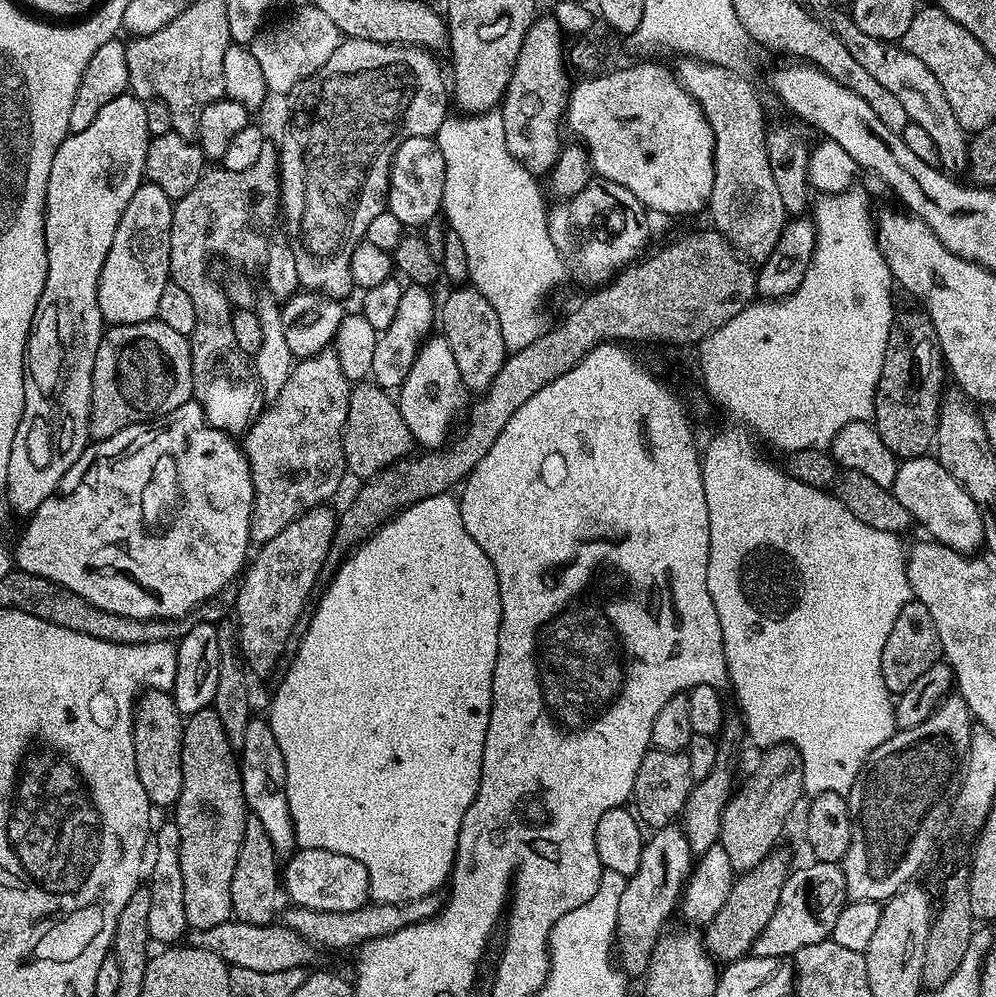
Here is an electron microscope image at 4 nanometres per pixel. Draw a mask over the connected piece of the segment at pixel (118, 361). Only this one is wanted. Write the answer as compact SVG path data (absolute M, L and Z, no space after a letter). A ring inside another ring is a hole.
M159 319L147 320L141 324L114 324L105 331L100 339L100 345L94 358L94 374L92 375L92 397L90 398L90 418L88 419L88 434L93 441L105 440L118 430L126 430L135 424L147 424L149 420L159 420L161 416L170 414L170 410L178 410L188 400L193 399L192 394L192 346L189 337L178 334L171 326L161 324Z

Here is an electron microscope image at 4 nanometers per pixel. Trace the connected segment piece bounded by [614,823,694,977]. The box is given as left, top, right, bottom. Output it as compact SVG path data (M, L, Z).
M670 823L664 828L655 829L651 835L644 841L642 862L638 862L638 870L633 876L627 877L626 890L622 890L622 898L618 901L614 952L619 967L629 977L643 977L647 973L648 959L665 931L664 923L671 918L672 911L677 911L684 881L688 879L694 863L694 853L686 842L683 827Z

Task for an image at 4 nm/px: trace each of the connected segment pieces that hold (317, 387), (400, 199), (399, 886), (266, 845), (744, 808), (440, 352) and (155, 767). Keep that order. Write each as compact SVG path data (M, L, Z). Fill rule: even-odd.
M335 347L324 348L318 354L297 359L292 365L292 373L282 386L282 394L261 411L252 422L251 428L242 436L244 456L248 459L250 474L254 482L256 501L252 507L250 538L252 544L259 546L270 542L274 534L282 534L290 522L294 522L311 508L319 508L329 503L328 499L340 488L346 477L344 463L344 423L348 413L348 403L352 388L342 374Z
M431 136L406 138L406 142L398 146L390 170L387 211L392 212L394 218L404 224L405 229L419 229L441 215L445 182L446 166L442 162L442 150L436 145L435 139Z
M452 494L422 498L422 502L414 502L402 509L367 540L355 545L350 554L341 560L344 561L340 569L333 574L296 648L296 661L289 666L284 681L272 696L270 725L285 758L286 799L297 845L346 854L362 862L368 871L368 894L375 903L405 904L433 895L436 887L449 879L452 864L456 861L462 818L478 794L486 726L490 726L494 662L498 658L498 630L502 618L498 574L494 570L494 562L486 558L486 550L482 550L482 546L466 534L459 499Z
M249 815L242 834L242 846L238 850L238 866L234 866L234 878L230 882L230 902L235 919L254 926L271 924L277 919L276 903L282 900L282 874L278 864L276 868L276 861L278 855L265 827L258 817Z
M775 744L761 756L764 757L757 762L752 776L746 777L744 785L735 789L720 819L718 842L722 850L726 850L726 858L730 858L730 866L736 874L749 872L777 847L776 839L788 815L795 810L800 796L805 795L800 755L791 744Z
M429 335L420 345L410 372L398 389L398 403L402 418L417 445L431 450L441 447L449 439L453 431L452 423L456 419L459 421L462 413L469 407L470 392L464 387L458 374L458 362L454 362L454 353L443 335Z
M148 690L137 699L132 713L132 737L134 738L134 762L138 782L146 790L146 798L157 808L171 809L182 794L182 738L184 737L185 717L181 716L178 706L171 695L164 690Z

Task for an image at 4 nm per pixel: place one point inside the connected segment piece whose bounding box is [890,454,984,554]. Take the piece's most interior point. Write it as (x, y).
(933, 497)

